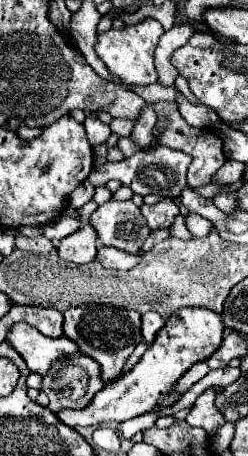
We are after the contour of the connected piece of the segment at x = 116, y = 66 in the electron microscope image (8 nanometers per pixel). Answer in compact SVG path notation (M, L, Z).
M146 18L144 22L138 22L134 26L124 26L124 28L110 28L108 32L100 32L96 36L96 54L98 58L108 66L108 70L122 80L124 86L130 84L140 84L148 86L158 80L156 68L154 68L154 50L158 44L158 38L164 34L164 28L158 20Z

